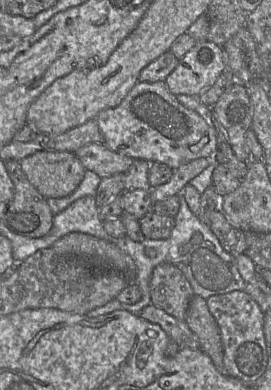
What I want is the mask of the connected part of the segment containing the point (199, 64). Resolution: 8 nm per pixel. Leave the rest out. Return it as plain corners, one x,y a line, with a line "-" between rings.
208,40
197,42
167,76
165,83
176,95
199,96
211,87
227,68
223,48

